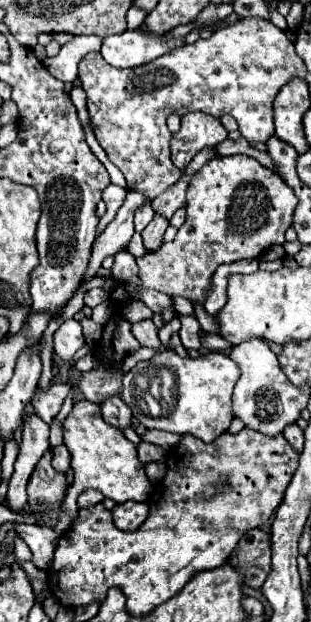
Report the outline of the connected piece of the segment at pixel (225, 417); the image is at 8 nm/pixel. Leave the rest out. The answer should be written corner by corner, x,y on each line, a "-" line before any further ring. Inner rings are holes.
165,350
147,362
137,362
135,368
123,376
121,398
131,408
133,418
145,428
159,428
175,434
193,434
203,442
211,442
231,426
233,420
231,394
237,380
239,380
239,366
223,352
207,352
197,358
189,356
183,358
175,354
175,350
-
151,366
169,368
175,374
177,396
173,402
161,404
149,392
141,390
141,386
137,384
137,376

